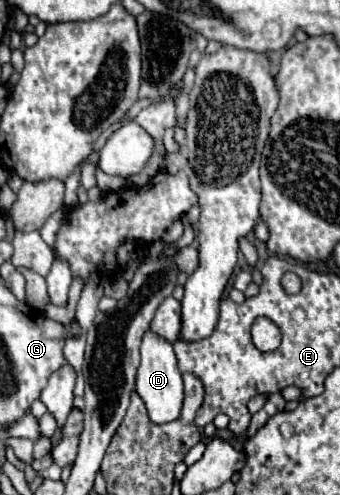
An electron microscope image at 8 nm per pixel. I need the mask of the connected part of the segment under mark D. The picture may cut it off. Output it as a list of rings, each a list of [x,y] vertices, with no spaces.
[[[148,331],[142,339],[140,355],[142,355],[142,363],[138,367],[136,391],[148,409],[150,421],[156,425],[176,421],[180,417],[180,409],[182,409],[182,401],[184,401],[184,385],[182,385],[182,373],[176,363],[174,347],[170,343],[166,343],[166,339],[158,339],[158,335]]]

